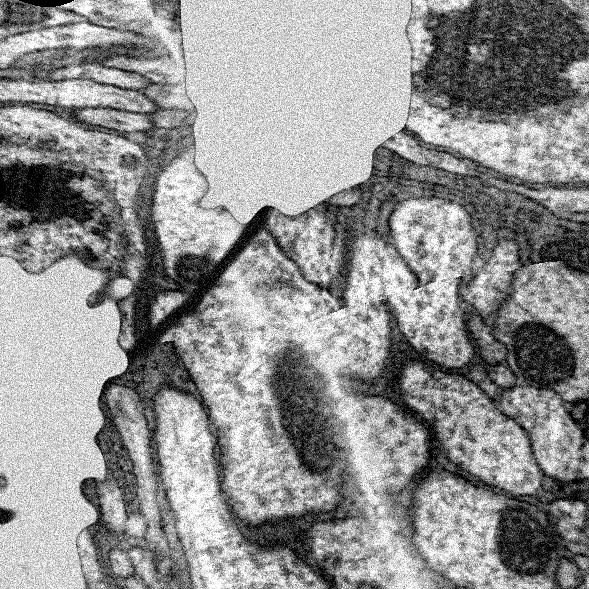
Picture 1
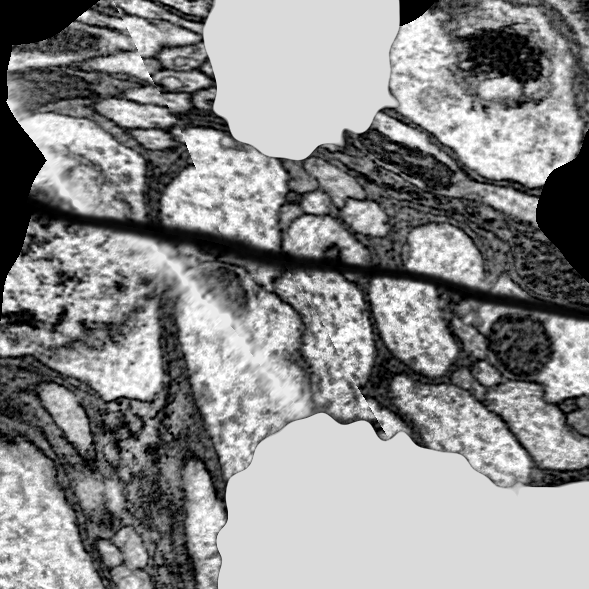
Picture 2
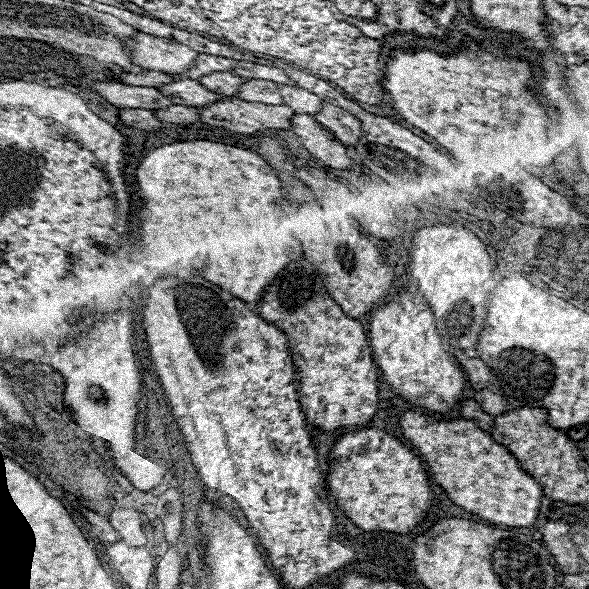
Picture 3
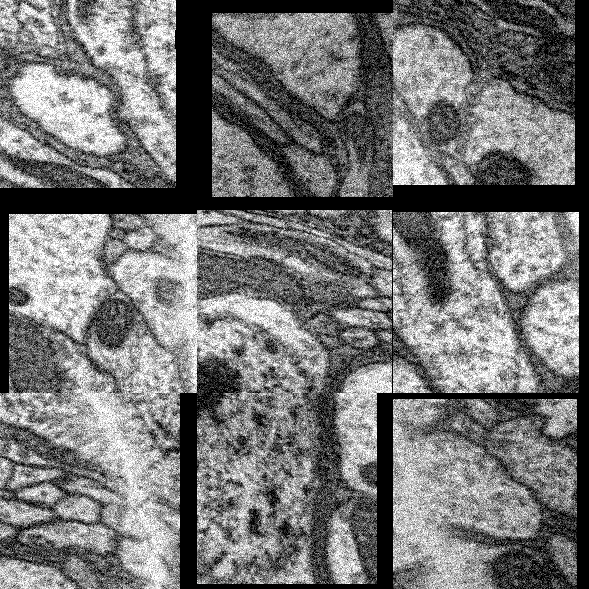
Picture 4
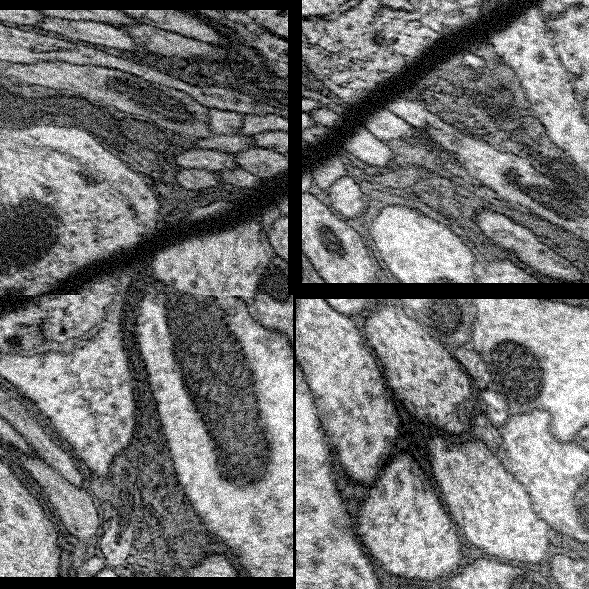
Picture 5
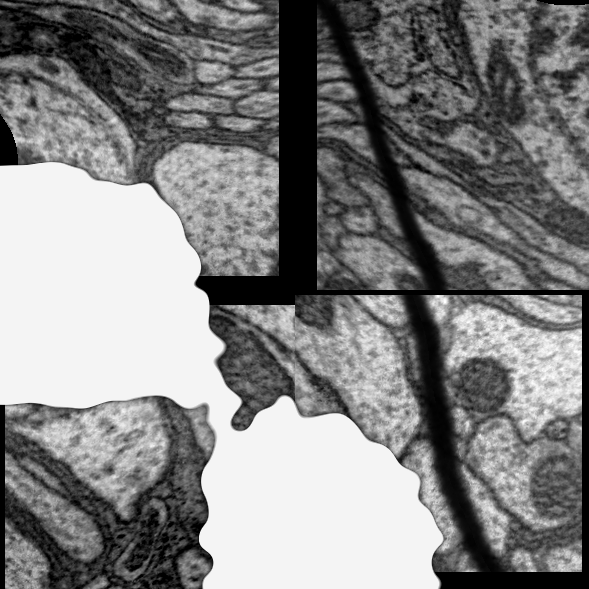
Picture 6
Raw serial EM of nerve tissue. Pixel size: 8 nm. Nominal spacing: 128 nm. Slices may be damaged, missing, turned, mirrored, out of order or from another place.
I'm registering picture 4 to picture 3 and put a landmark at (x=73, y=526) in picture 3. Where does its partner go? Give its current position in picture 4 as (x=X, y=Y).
(x=261, y=148)

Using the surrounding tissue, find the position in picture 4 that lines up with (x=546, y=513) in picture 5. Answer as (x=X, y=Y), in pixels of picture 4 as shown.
(x=544, y=501)

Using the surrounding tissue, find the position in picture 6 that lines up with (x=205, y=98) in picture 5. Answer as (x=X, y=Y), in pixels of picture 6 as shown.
(x=185, y=40)

